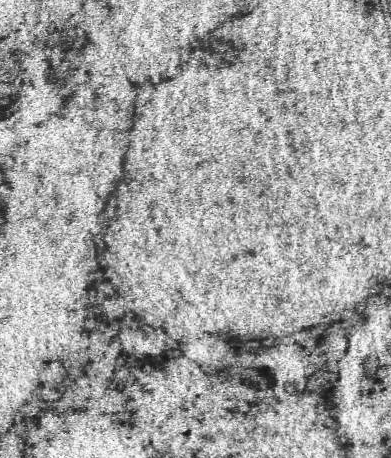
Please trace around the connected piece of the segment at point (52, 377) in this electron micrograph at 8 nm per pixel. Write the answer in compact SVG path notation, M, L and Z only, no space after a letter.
M50 360L44 370L42 370L42 384L44 386L54 386L54 388L60 388L62 382L66 380L68 372L66 372L66 366L60 362L60 360Z

